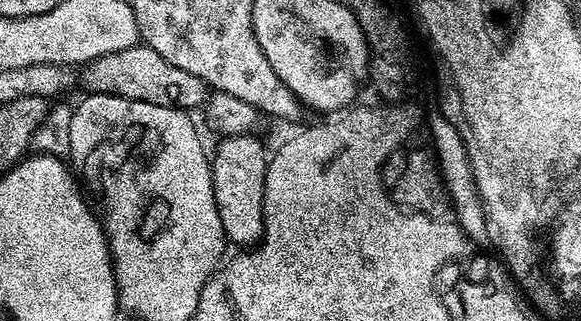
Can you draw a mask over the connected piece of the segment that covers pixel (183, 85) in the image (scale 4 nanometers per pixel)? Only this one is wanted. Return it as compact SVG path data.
M142 44L86 63L81 70L81 82L82 78L88 91L116 94L129 100L141 100L145 104L157 104L161 108L174 110L198 111L209 97L209 87L205 80L197 80L197 76L169 64L165 56L157 56L153 48Z

